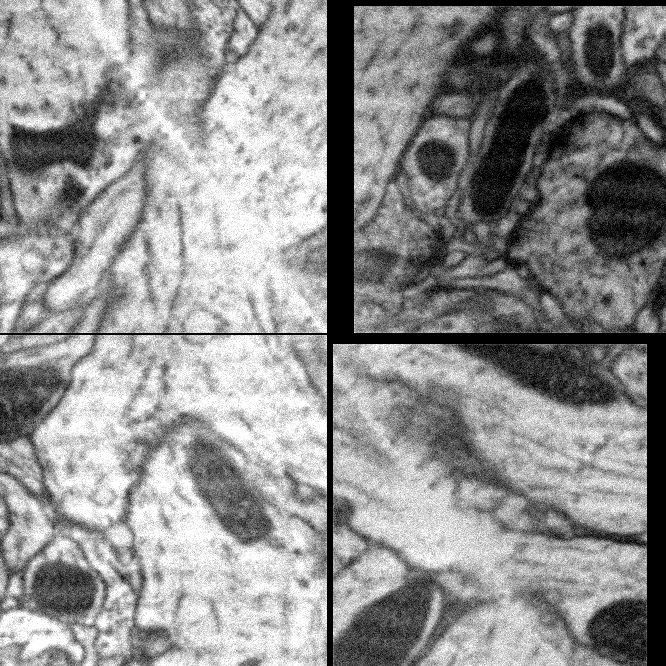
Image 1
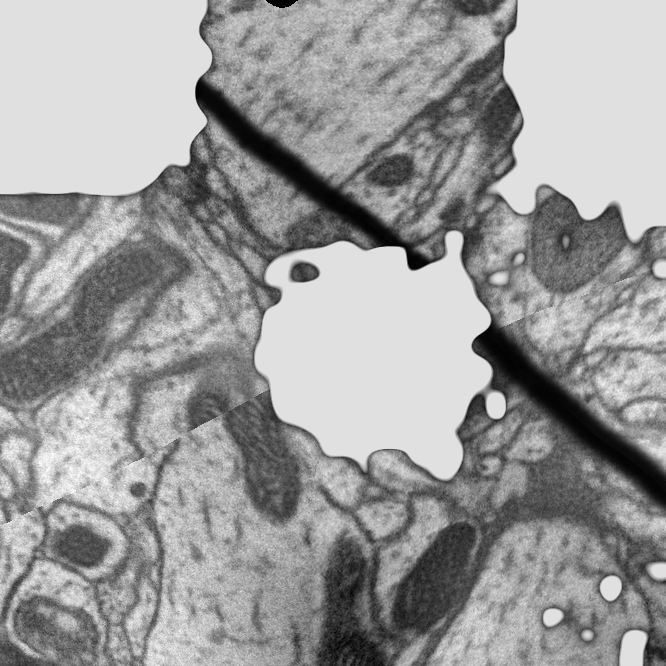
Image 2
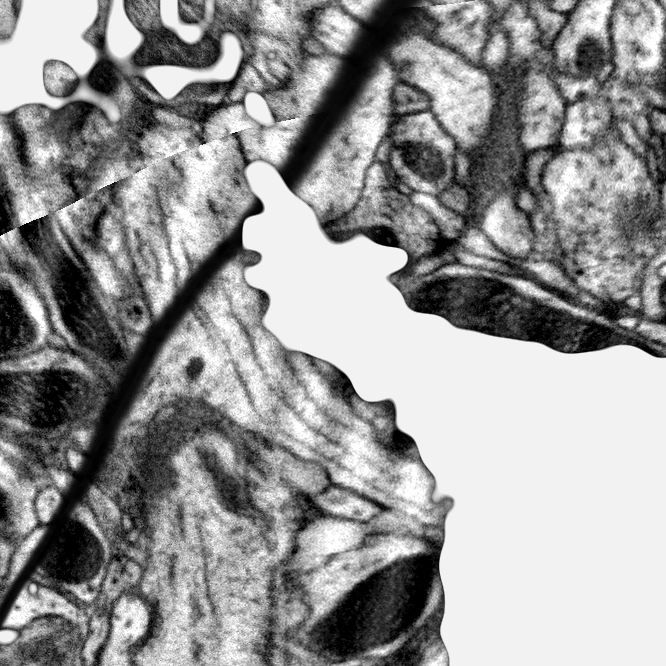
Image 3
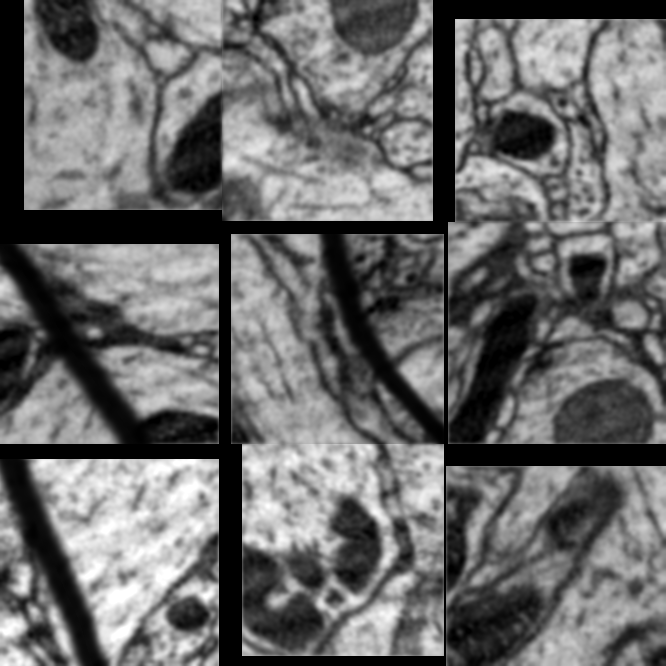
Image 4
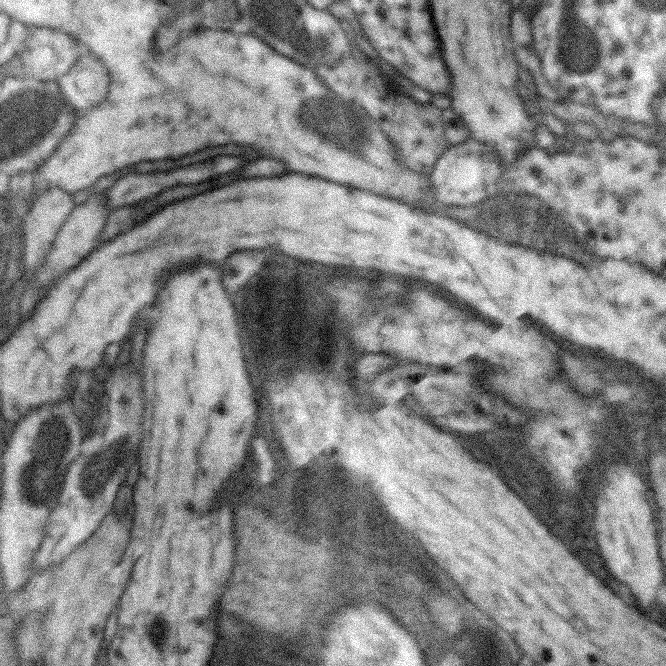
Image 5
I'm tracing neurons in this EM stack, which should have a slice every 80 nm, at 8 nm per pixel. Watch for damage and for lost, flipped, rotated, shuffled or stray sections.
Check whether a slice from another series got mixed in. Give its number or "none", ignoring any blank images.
5

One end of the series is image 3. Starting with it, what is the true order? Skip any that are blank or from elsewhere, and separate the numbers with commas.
3, 1, 4, 2

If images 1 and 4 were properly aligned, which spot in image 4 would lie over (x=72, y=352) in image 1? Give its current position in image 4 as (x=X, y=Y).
(x=538, y=580)

